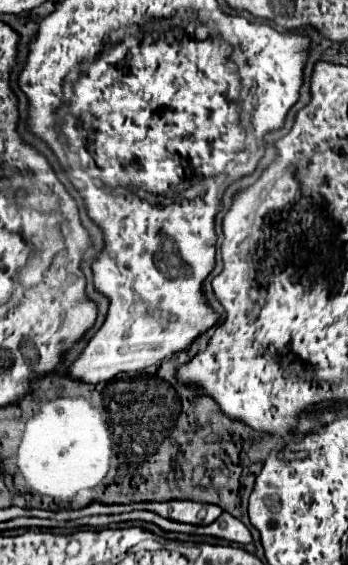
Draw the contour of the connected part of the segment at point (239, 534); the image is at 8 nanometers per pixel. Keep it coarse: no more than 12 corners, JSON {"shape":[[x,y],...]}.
{"shape":[[221,513],[201,535],[239,545],[251,543],[249,529],[229,513]]}

